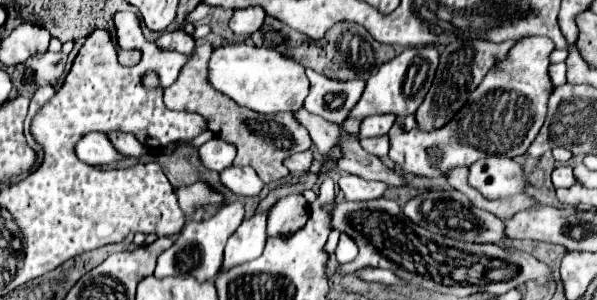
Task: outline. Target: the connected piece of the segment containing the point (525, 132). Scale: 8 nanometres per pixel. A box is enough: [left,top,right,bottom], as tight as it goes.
[388,36,554,178]

